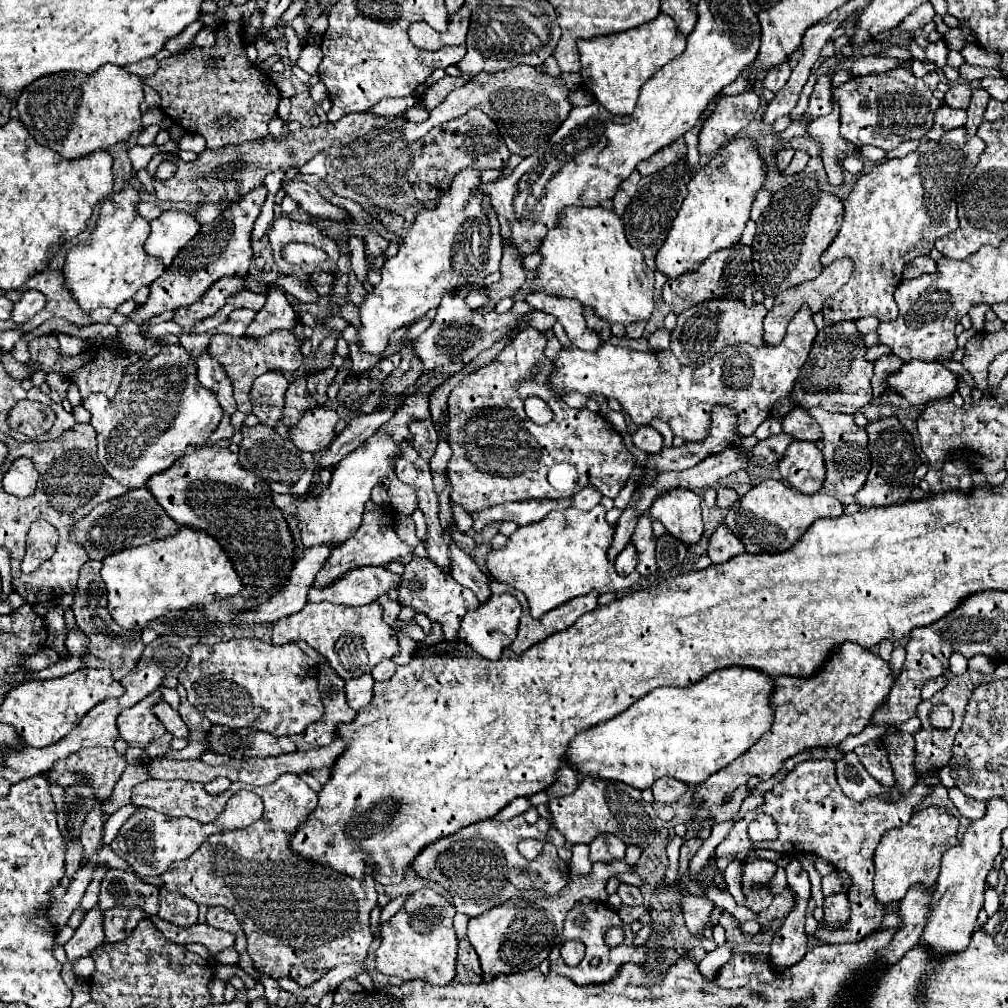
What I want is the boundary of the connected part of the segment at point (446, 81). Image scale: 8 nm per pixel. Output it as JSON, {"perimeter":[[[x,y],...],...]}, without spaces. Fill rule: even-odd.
{"perimeter":[[[446,75],[446,77],[440,79],[440,81],[436,81],[436,83],[428,89],[428,93],[424,95],[424,105],[426,105],[426,109],[432,109],[432,107],[436,107],[438,103],[442,103],[444,97],[446,97],[450,91],[462,87],[466,81],[470,81],[470,79],[468,79],[468,77],[450,77],[450,75]]]}

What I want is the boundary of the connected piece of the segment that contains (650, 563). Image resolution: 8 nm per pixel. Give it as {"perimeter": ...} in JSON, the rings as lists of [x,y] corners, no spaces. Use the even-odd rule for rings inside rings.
{"perimeter":[[[647,516],[647,520],[638,520],[631,543],[638,549],[638,565],[636,571],[640,575],[652,575],[658,569],[656,563],[656,537],[652,533],[652,517]]]}

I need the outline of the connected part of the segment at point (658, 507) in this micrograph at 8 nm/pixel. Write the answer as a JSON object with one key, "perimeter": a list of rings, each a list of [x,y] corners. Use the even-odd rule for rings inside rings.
{"perimeter":[[[684,487],[660,493],[650,507],[650,515],[658,519],[670,535],[688,545],[696,543],[704,531],[700,517],[700,497]]]}

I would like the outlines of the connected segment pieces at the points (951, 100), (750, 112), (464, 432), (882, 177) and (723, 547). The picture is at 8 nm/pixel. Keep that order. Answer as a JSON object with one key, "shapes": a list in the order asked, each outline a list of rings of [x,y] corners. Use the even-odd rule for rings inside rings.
{"shapes":[[[[958,81],[954,83],[946,97],[944,97],[944,103],[950,105],[950,107],[958,107],[958,109],[966,109],[968,103],[970,103],[970,95],[972,95],[972,87],[970,83],[964,83],[964,81]]],[[[746,89],[738,97],[724,97],[706,119],[704,129],[700,131],[700,155],[716,153],[726,141],[740,133],[756,115],[760,107],[760,97]]],[[[524,329],[520,335],[516,335],[516,337],[512,339],[510,345],[506,345],[506,347],[500,351],[500,355],[498,355],[492,363],[488,363],[484,369],[472,373],[472,375],[468,375],[466,379],[462,379],[462,383],[450,393],[450,399],[448,399],[448,445],[450,445],[450,449],[452,449],[452,457],[450,457],[450,461],[448,461],[448,473],[446,473],[446,477],[448,477],[450,485],[452,485],[450,501],[456,503],[456,505],[460,505],[460,507],[462,507],[464,511],[468,511],[468,513],[476,513],[476,511],[482,511],[482,509],[490,509],[490,507],[496,507],[496,505],[502,505],[502,503],[508,503],[508,501],[572,497],[574,493],[578,493],[578,491],[580,491],[584,485],[588,485],[588,483],[594,483],[594,487],[600,489],[602,495],[614,499],[614,497],[618,497],[620,489],[626,485],[626,481],[628,481],[628,477],[630,477],[630,471],[632,471],[632,465],[634,465],[634,455],[626,449],[622,435],[620,435],[616,429],[612,429],[612,425],[610,425],[600,413],[594,413],[594,411],[590,411],[590,409],[572,409],[572,407],[568,407],[568,405],[560,399],[560,395],[556,395],[556,393],[550,389],[550,375],[552,375],[554,363],[544,355],[546,341],[548,341],[548,339],[546,339],[544,333],[534,331],[534,329]],[[534,365],[538,365],[538,375],[536,375],[536,379],[530,381],[530,379],[526,379],[526,377],[528,377],[528,373],[530,373],[530,369],[532,369]],[[516,381],[520,381],[520,389],[514,389],[514,383],[516,383]],[[532,395],[538,395],[540,399],[544,399],[544,401],[550,405],[550,409],[554,411],[554,419],[552,419],[546,427],[540,427],[540,425],[532,423],[532,421],[528,419],[528,415],[524,413],[524,399],[526,399],[526,397],[532,397]],[[556,463],[572,463],[572,465],[578,467],[578,483],[576,483],[576,487],[574,487],[572,491],[568,491],[568,493],[560,493],[560,491],[556,491],[556,489],[548,483],[548,469],[550,469],[552,465],[556,465]]],[[[954,127],[946,131],[938,141],[922,141],[920,147],[902,157],[902,159],[888,159],[876,165],[870,173],[862,173],[854,183],[850,195],[844,199],[844,223],[840,233],[832,241],[832,245],[822,255],[822,265],[828,265],[836,259],[850,257],[854,261],[854,273],[850,281],[834,293],[824,303],[824,319],[826,321],[844,321],[852,319],[858,321],[862,317],[876,317],[878,321],[894,321],[898,317],[898,307],[894,301],[894,289],[902,279],[902,271],[908,261],[928,255],[934,247],[938,237],[944,237],[958,229],[958,215],[956,215],[956,199],[958,189],[966,183],[968,175],[974,171],[976,161],[984,153],[986,143],[978,135],[970,135],[966,127]]],[[[720,525],[710,537],[706,553],[712,559],[712,563],[724,563],[730,561],[734,555],[744,553],[744,545],[726,525]]]]}

